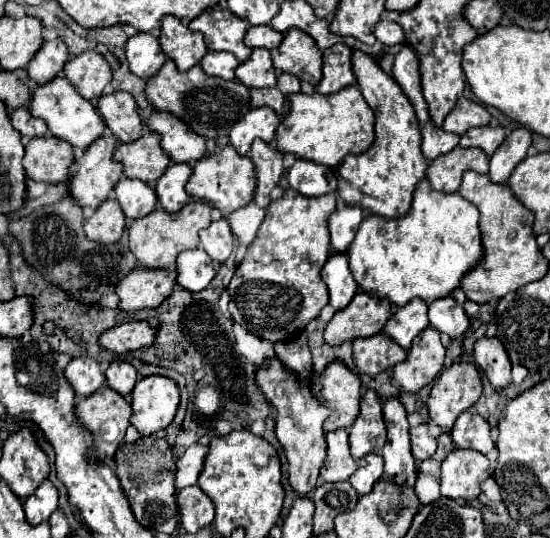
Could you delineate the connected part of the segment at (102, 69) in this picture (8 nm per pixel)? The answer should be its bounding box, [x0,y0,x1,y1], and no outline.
[64,51,112,99]

